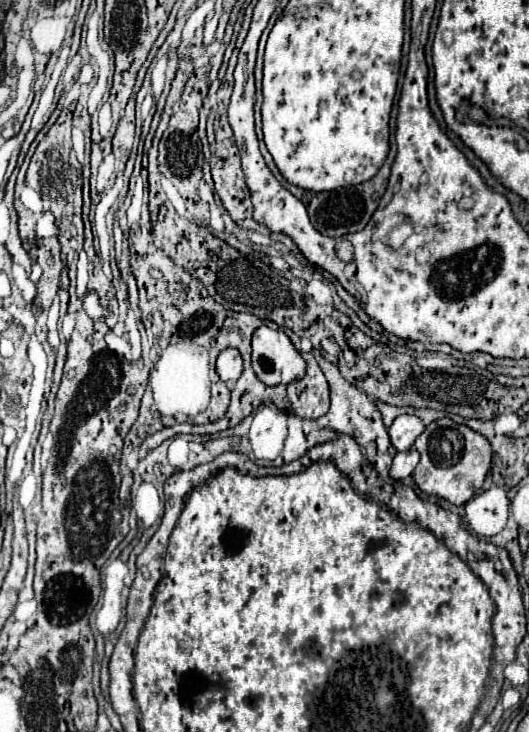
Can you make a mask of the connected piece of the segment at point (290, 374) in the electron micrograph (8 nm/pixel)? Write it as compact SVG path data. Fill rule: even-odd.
M260 326L252 334L252 368L268 386L288 384L306 374L306 362L290 338L282 330L268 326Z

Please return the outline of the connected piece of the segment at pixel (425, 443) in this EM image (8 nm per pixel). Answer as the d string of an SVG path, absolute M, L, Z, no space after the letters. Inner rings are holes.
M440 418L428 424L416 438L414 446L420 452L420 462L412 474L416 486L422 492L444 498L454 506L464 506L476 494L476 490L482 488L490 472L492 444L488 448L488 440L482 434L470 430L468 426L456 424L450 418Z

